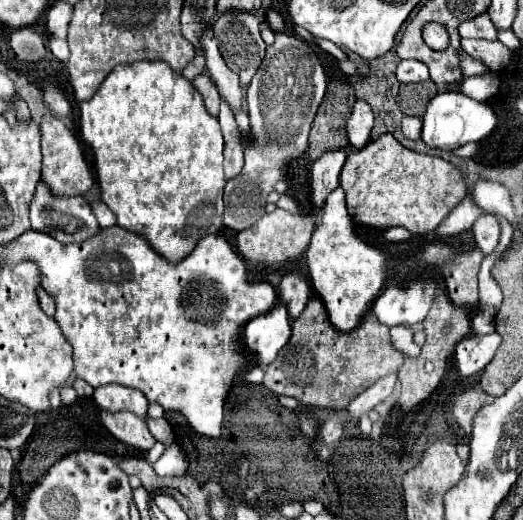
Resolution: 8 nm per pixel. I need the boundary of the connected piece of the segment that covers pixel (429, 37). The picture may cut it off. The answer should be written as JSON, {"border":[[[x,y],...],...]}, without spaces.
{"border":[[[426,24],[424,26],[424,40],[436,51],[444,50],[448,45],[448,34],[440,24]]]}

